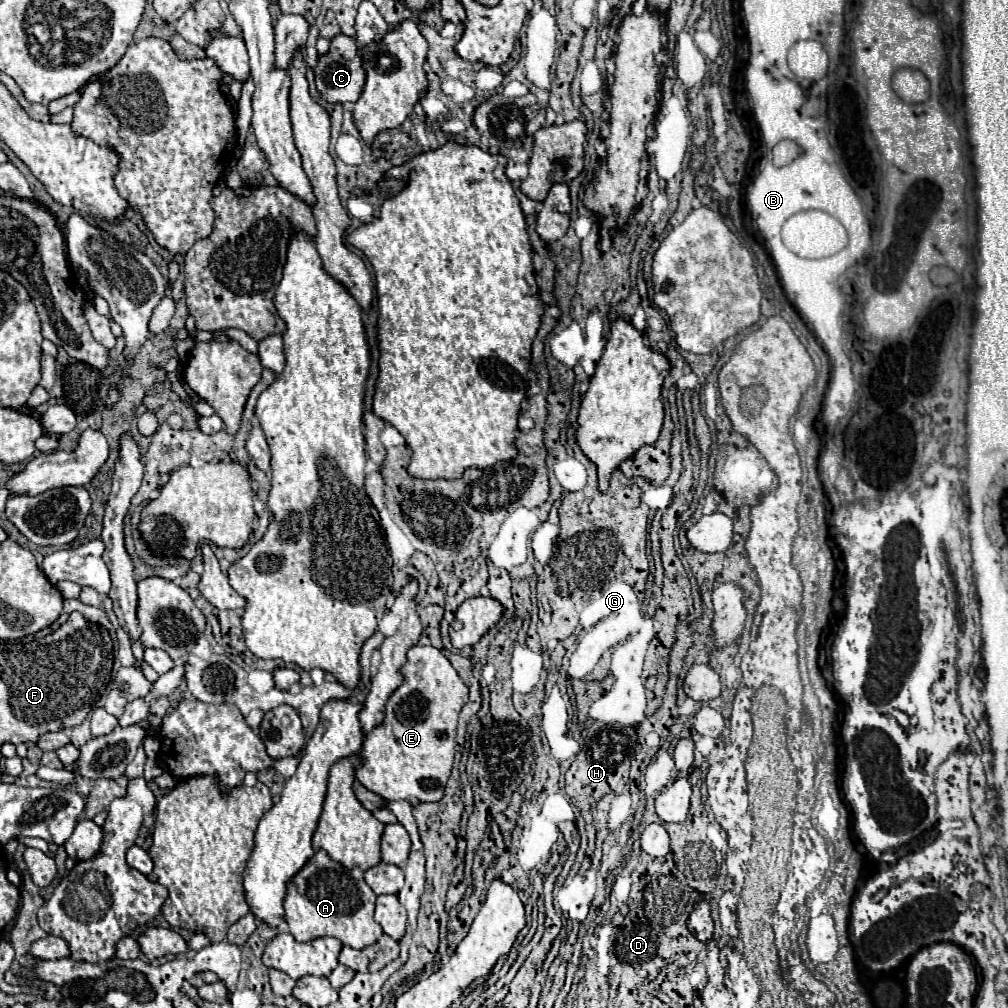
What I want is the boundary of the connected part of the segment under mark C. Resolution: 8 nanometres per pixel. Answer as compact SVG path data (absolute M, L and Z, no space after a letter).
M344 33L332 37L330 51L326 55L318 57L318 65L314 69L314 75L316 75L316 89L320 91L324 101L328 101L328 103L346 103L346 101L354 103L360 97L362 87L366 83L366 71L362 67L362 57L360 57L356 39L348 37Z

